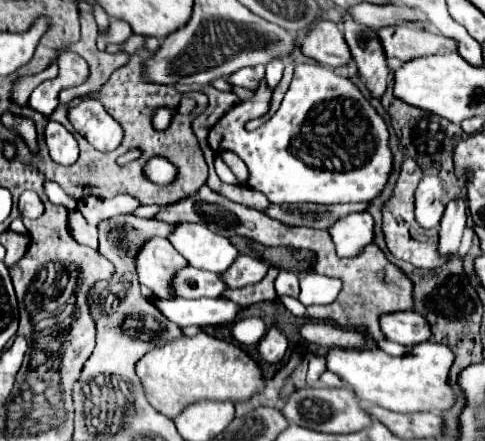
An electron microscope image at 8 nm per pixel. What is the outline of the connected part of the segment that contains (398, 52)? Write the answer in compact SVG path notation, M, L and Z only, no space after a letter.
M386 26L378 30L382 48L388 58L398 58L402 62L442 52L444 48L454 50L454 42L440 34L434 34L416 26Z

